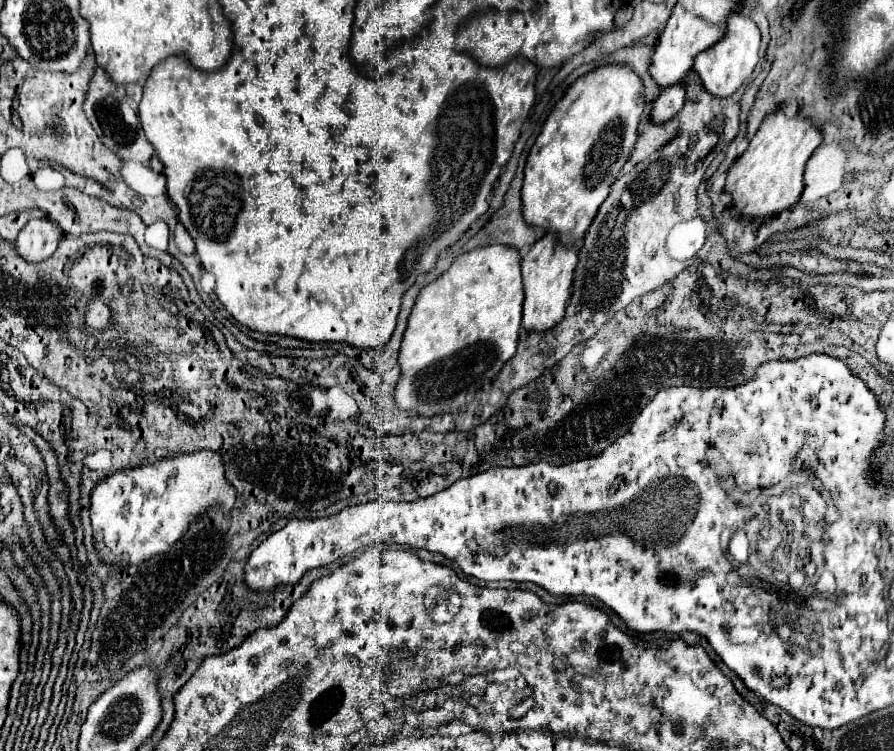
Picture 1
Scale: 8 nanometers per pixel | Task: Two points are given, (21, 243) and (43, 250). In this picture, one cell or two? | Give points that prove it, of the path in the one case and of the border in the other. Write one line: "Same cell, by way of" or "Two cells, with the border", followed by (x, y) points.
Same cell, by way of (37, 252)

